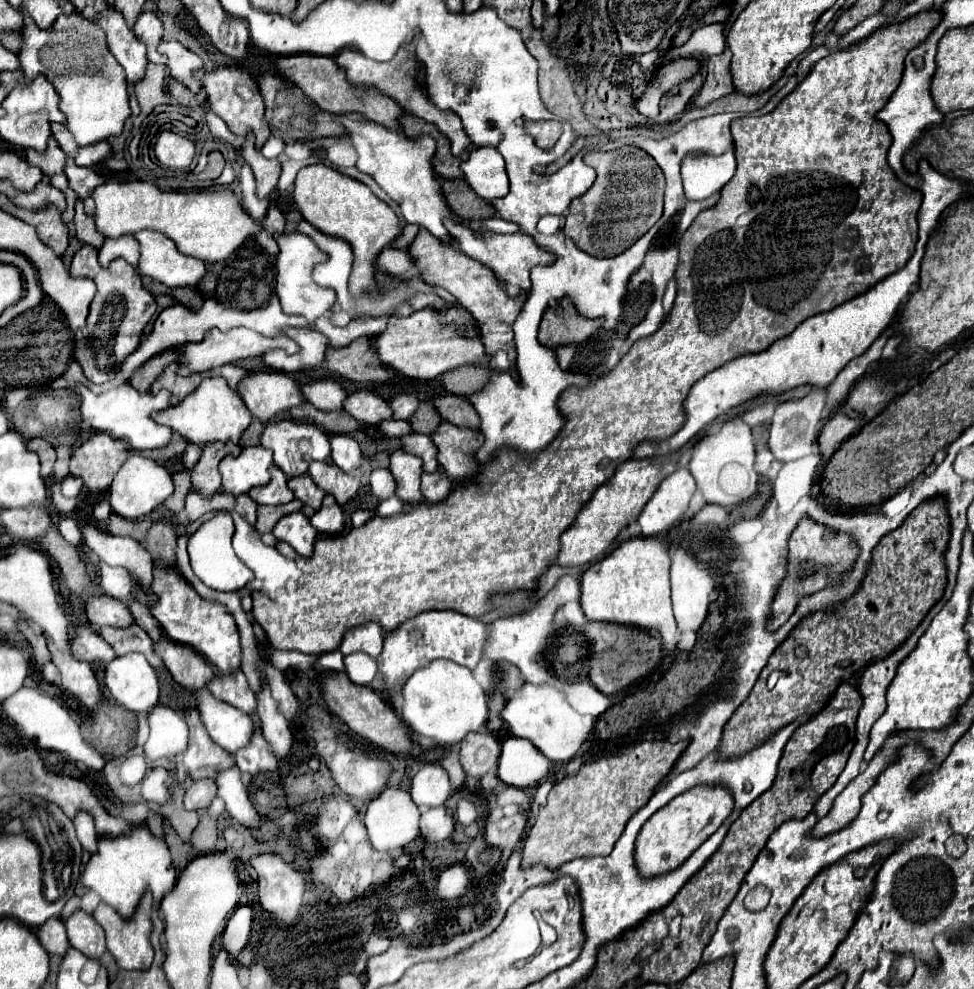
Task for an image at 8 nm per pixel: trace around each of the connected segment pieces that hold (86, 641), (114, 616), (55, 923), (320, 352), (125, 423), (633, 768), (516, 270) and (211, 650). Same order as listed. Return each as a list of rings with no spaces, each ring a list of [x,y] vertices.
[[[83,625],[77,627],[77,637],[73,639],[73,655],[75,659],[87,663],[109,663],[117,657],[115,651],[111,651],[111,645],[107,645],[101,635],[95,635]]]
[[[109,595],[91,597],[87,601],[87,617],[97,627],[131,627],[135,623],[129,607]]]
[[[59,917],[43,923],[43,927],[39,927],[37,937],[39,937],[39,941],[41,941],[41,945],[45,947],[47,953],[53,953],[53,955],[59,955],[59,957],[63,957],[67,953],[67,949],[71,947],[69,939],[67,939],[65,923]]]
[[[301,327],[301,329],[287,329],[285,331],[291,339],[297,341],[297,345],[301,347],[299,353],[295,355],[287,355],[285,351],[267,351],[263,355],[263,361],[273,367],[275,371],[285,371],[285,373],[295,373],[295,371],[303,371],[303,369],[319,369],[325,363],[325,353],[327,353],[327,339],[323,335],[319,335],[317,331],[309,329],[309,327]]]
[[[127,383],[117,387],[117,389],[109,389],[105,393],[101,393],[101,395],[91,393],[85,385],[79,385],[77,389],[81,393],[81,415],[83,415],[83,419],[89,419],[89,423],[91,423],[91,427],[95,431],[103,431],[103,433],[111,435],[113,439],[129,441],[131,449],[135,449],[135,451],[163,449],[171,441],[173,431],[151,419],[153,411],[169,407],[169,399],[171,399],[169,391],[159,391],[157,395],[139,393],[137,389],[133,389]]]
[[[643,741],[621,755],[583,763],[575,775],[553,785],[523,845],[521,867],[543,865],[547,869],[559,869],[573,859],[609,855],[627,821],[649,801],[653,789],[671,771],[685,745],[685,741]]]
[[[447,219],[447,231],[459,241],[459,249],[463,253],[467,253],[471,259],[483,263],[485,267],[489,267],[501,281],[505,281],[505,289],[509,295],[517,295],[521,291],[529,291],[531,289],[531,281],[529,281],[529,271],[537,265],[551,265],[553,263],[553,255],[543,251],[531,235],[519,231],[513,235],[489,235],[483,231],[483,239],[475,237],[475,231],[471,231],[469,225],[457,223],[457,219]]]
[[[155,563],[155,581],[149,591],[159,597],[159,601],[151,607],[151,613],[157,617],[169,639],[193,647],[203,659],[207,659],[207,663],[213,663],[223,675],[235,675],[237,671],[241,671],[239,631],[225,607],[201,599],[201,595],[197,595],[183,577],[179,577],[171,569],[165,569],[159,563]]]

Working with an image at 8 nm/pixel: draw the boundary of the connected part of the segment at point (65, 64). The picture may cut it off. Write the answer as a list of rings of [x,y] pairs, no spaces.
[[[81,13],[59,15],[53,27],[45,31],[39,29],[31,17],[25,17],[21,35],[23,47],[19,61],[23,73],[43,73],[53,83],[61,97],[59,109],[67,117],[67,129],[81,147],[123,133],[125,121],[131,117],[125,73],[109,53],[105,33],[93,21],[85,19]]]

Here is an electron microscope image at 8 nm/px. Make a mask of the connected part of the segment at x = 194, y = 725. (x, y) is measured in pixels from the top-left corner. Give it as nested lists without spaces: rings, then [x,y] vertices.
[[[195,709],[185,713],[185,721],[189,725],[189,747],[179,753],[175,759],[175,779],[183,783],[185,779],[203,779],[219,775],[227,767],[235,767],[233,755],[223,751],[217,743],[211,741],[207,729],[201,723],[201,717]]]

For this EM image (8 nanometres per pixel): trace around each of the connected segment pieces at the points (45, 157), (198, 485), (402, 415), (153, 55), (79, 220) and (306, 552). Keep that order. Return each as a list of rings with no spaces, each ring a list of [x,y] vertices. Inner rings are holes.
[[[49,139],[47,151],[39,153],[39,151],[29,149],[25,157],[27,157],[27,163],[31,163],[31,165],[41,169],[45,179],[49,179],[51,175],[61,175],[63,167],[65,167],[65,161],[67,161],[67,155],[61,151],[61,147],[57,145],[55,139]]]
[[[209,443],[203,447],[203,455],[197,465],[191,469],[193,489],[203,495],[213,495],[221,489],[219,463],[227,455],[225,443]]]
[[[397,395],[391,401],[391,409],[393,409],[393,419],[405,419],[409,421],[411,415],[417,411],[419,407],[419,399],[413,395]]]
[[[141,13],[133,31],[139,37],[139,41],[147,45],[147,59],[151,63],[165,65],[167,57],[157,51],[157,47],[161,43],[161,37],[163,37],[163,23],[159,21],[159,17],[155,13]]]
[[[83,203],[75,205],[75,229],[77,229],[77,239],[85,245],[93,245],[95,249],[99,249],[105,243],[105,237],[97,231],[93,217],[85,215]]]
[[[301,511],[279,519],[273,535],[277,541],[289,543],[303,557],[309,557],[313,553],[313,543],[317,539],[317,531],[311,527],[309,519]]]

